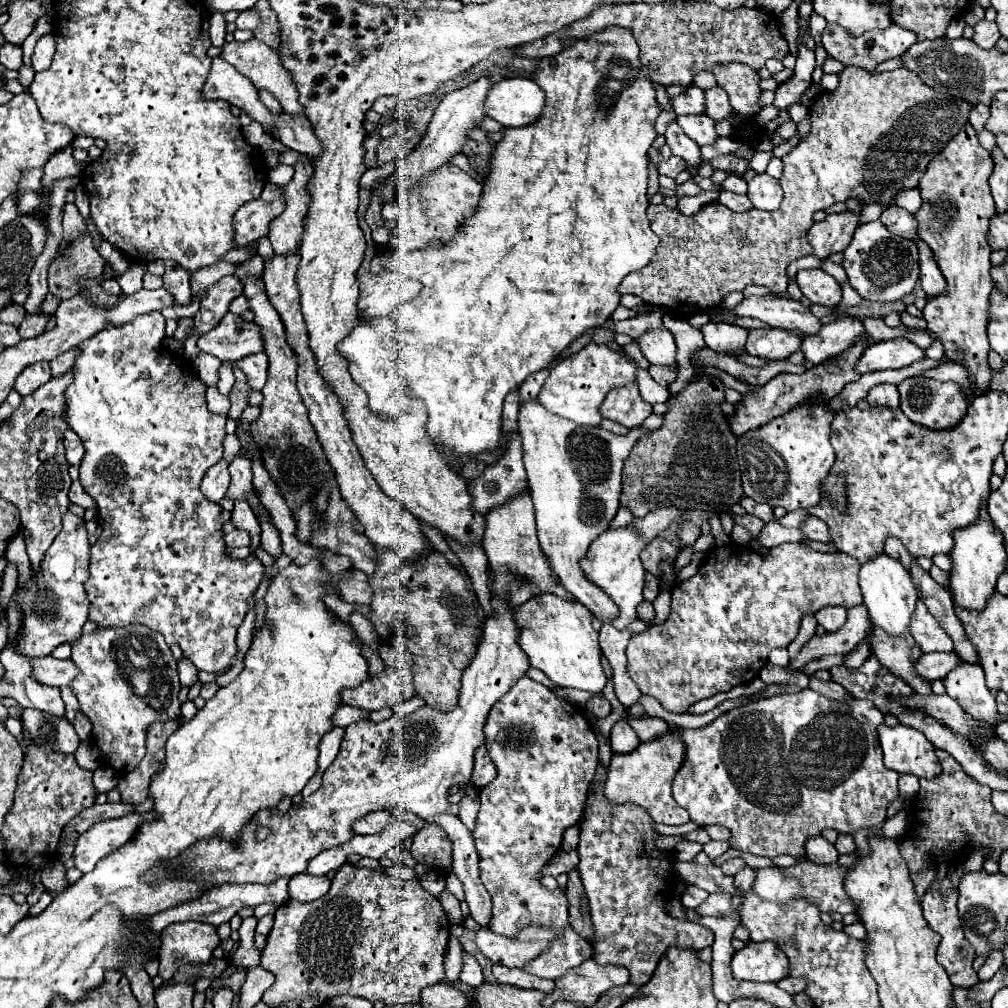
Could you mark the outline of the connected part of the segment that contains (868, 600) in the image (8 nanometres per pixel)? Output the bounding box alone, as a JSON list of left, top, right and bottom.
[859,554,919,636]

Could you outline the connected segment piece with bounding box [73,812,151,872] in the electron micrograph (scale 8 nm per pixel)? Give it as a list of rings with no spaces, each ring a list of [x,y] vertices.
[[[131,812],[129,816],[115,818],[115,820],[105,820],[89,828],[77,838],[75,852],[73,852],[73,862],[75,868],[81,872],[91,872],[99,860],[109,856],[113,850],[121,848],[125,842],[133,838],[137,832],[139,824],[151,820],[151,814],[135,814]]]

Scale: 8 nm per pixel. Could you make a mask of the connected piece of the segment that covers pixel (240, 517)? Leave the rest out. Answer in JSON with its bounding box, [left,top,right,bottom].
[231,500,261,550]

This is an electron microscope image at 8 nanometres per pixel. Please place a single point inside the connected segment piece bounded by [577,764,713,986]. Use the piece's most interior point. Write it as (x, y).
(627, 879)

